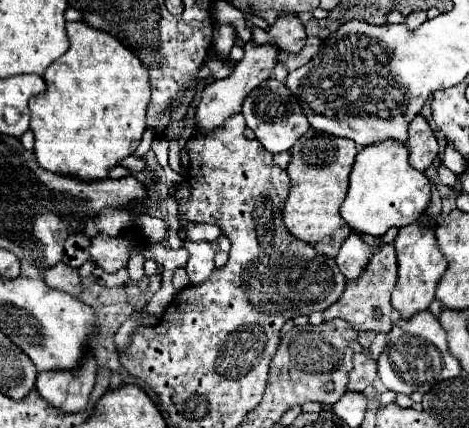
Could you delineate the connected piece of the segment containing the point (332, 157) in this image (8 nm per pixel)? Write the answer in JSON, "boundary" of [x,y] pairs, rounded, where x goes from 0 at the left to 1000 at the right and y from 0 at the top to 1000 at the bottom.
{"boundary":[[[659,301],[625,343],[620,376],[612,390],[620,418],[620,446],[603,484],[608,530],[642,563],[672,577],[697,600],[719,600],[731,563],[748,549],[744,526],[727,512],[723,484],[740,460],[744,404],[765,357],[765,339],[748,325],[697,315],[672,301]]]}

